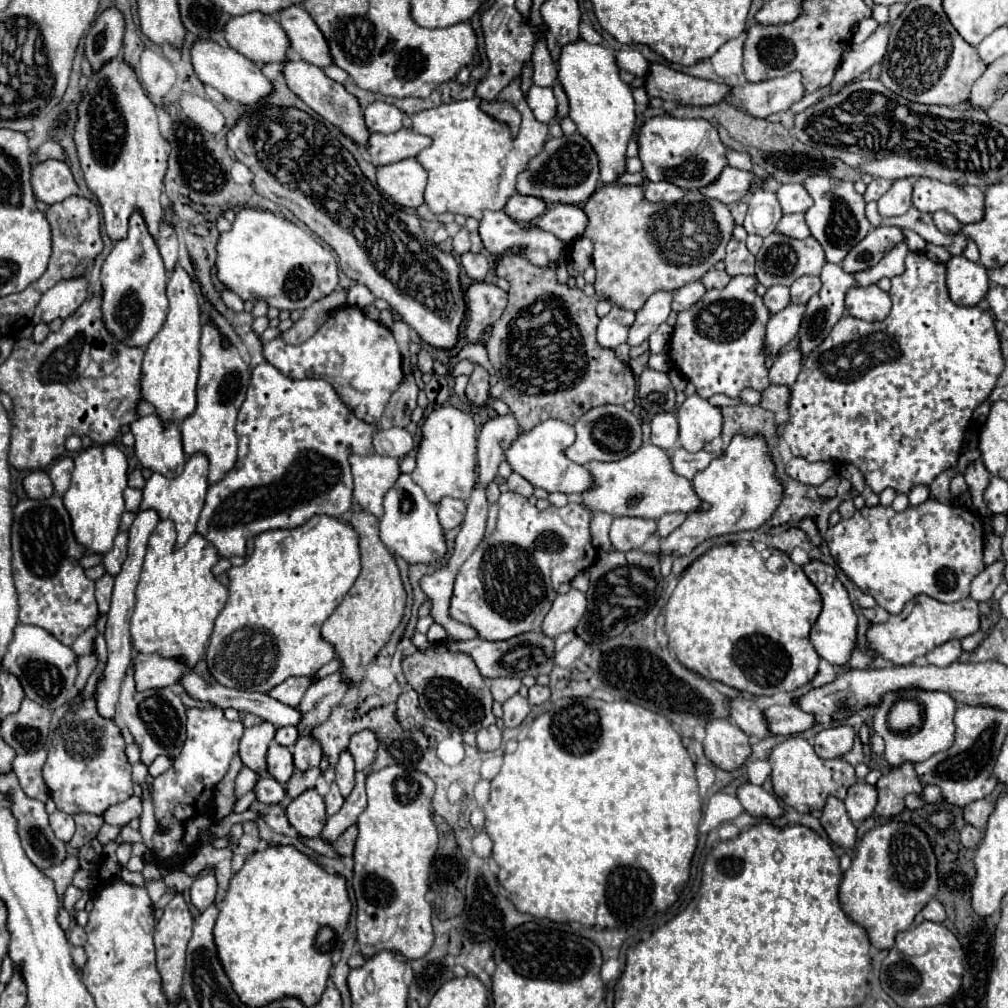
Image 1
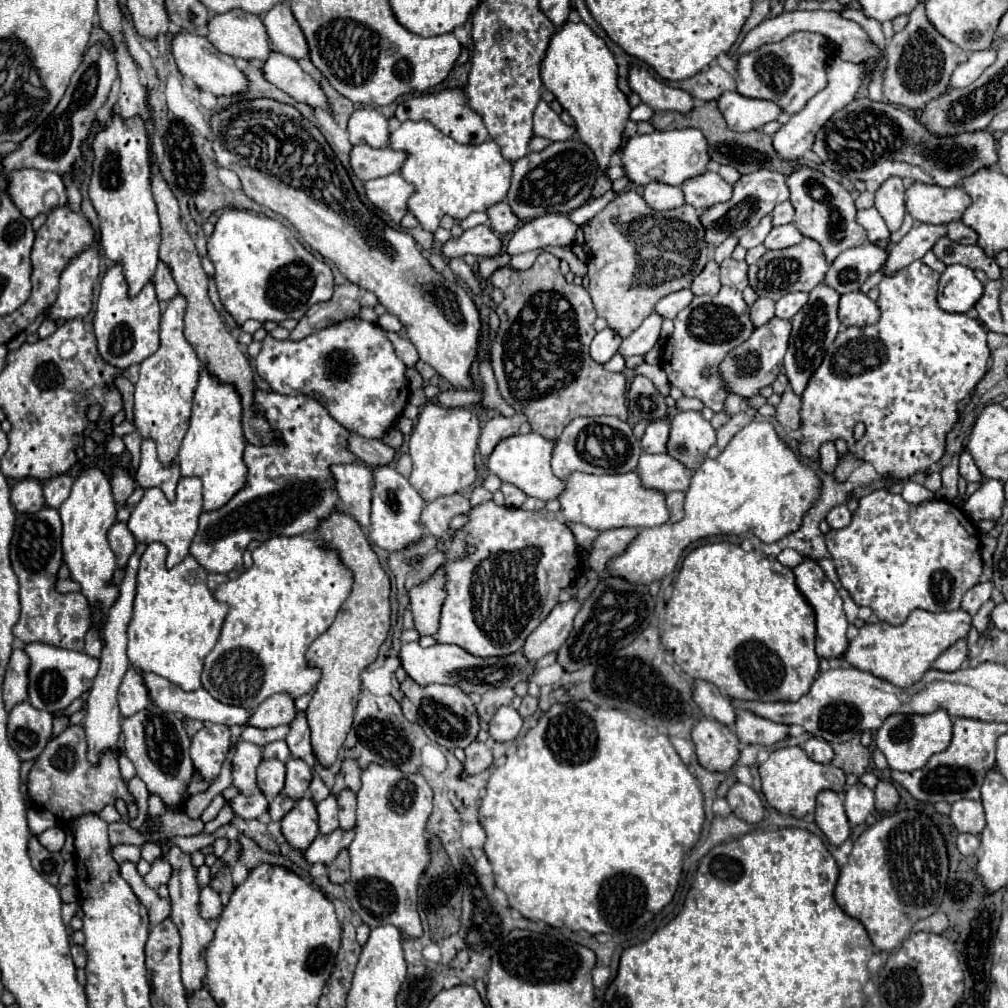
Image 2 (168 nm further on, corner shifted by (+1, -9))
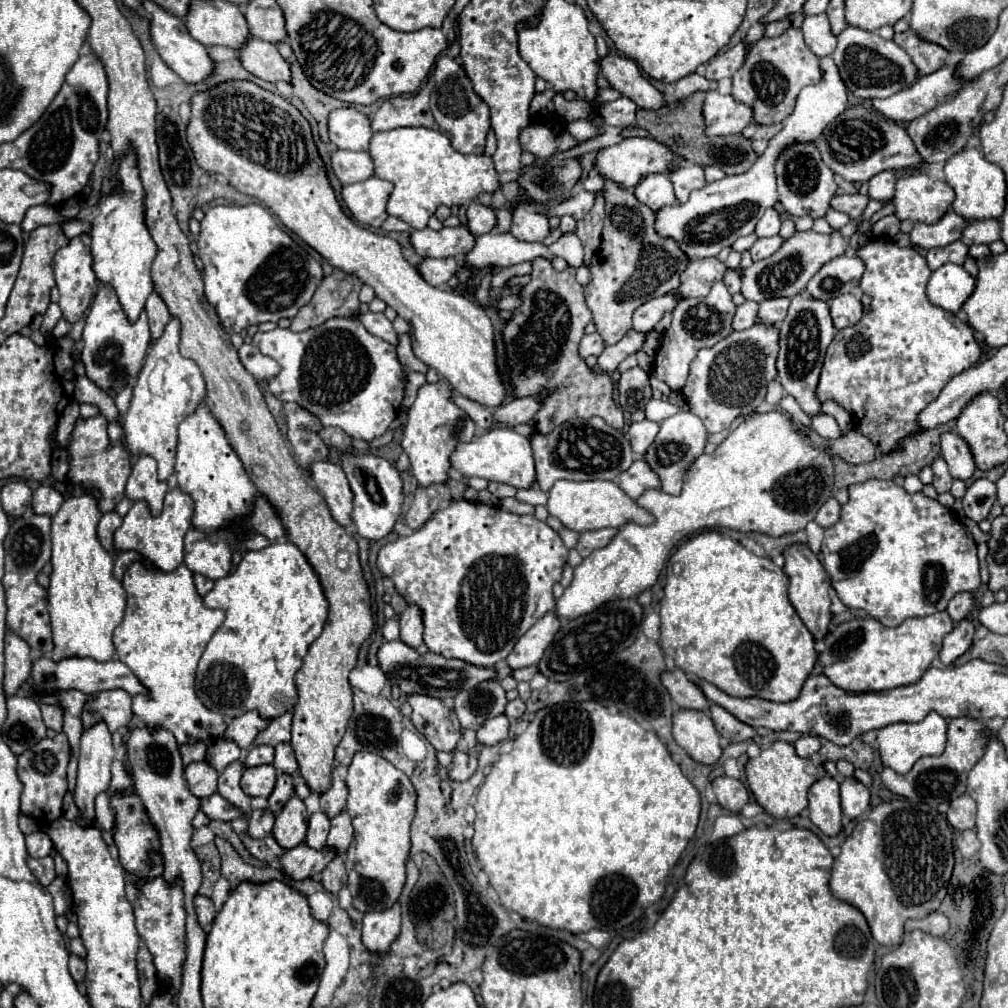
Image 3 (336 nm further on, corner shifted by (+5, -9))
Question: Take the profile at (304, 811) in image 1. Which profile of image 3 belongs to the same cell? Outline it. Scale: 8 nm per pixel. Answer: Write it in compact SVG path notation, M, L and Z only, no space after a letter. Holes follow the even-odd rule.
M292 796L274 822L274 838L282 848L294 848L304 842L308 830L306 806L298 796Z

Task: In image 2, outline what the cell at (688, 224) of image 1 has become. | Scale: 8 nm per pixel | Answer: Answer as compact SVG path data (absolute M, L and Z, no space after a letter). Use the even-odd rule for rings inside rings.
M626 190L616 194L604 210L580 226L588 250L588 292L594 308L622 338L634 332L654 312L654 304L660 298L690 288L692 278L706 266L706 228L702 228L698 216L690 204L668 212L652 210L636 190ZM680 236L684 236L684 242L678 240Z

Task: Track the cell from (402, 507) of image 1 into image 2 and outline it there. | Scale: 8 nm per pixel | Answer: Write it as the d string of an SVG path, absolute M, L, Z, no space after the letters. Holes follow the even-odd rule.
M380 466L374 470L374 490L372 490L372 514L368 538L388 552L404 550L424 538L424 524L420 520L424 500L410 486L410 482L390 466Z

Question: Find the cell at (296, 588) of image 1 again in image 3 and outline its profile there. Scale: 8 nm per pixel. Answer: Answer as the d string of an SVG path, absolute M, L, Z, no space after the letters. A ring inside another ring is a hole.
M276 542L264 550L248 550L238 568L216 580L214 588L202 600L208 608L224 610L226 620L214 632L198 664L196 696L200 702L210 712L220 712L228 720L242 716L248 710L258 710L264 720L274 720L292 710L298 698L294 674L302 666L310 644L320 636L328 618L328 602L322 594L320 580L304 554L292 542Z

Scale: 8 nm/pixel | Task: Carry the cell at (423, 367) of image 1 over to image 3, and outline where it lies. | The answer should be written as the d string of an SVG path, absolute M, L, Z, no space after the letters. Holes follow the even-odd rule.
M366 312L366 314L360 314L358 320L364 324L364 328L368 332L372 332L374 336L390 342L390 344L398 344L398 334L396 330L392 328L392 322L384 316L384 314L374 314L374 312Z

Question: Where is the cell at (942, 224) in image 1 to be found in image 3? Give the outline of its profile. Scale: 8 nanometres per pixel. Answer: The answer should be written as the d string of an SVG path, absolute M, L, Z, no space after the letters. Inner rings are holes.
M996 218L988 220L972 220L968 228L962 234L962 242L966 246L972 244L992 244L994 240L1000 240L1000 222Z

